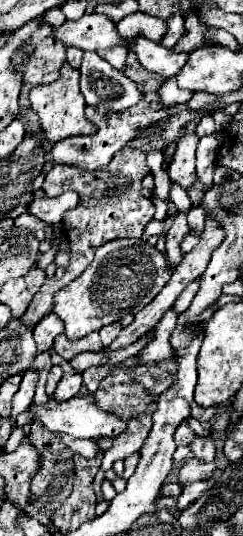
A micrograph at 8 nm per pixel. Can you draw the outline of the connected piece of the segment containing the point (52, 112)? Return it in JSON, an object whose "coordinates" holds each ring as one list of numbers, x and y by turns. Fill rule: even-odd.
{"coordinates":[[68,62,62,66,62,72,60,72,60,78,52,84,44,84,44,86,34,86,32,92,30,92,30,102,32,102,32,108,34,112,38,114,38,120,40,120,40,126,46,134,46,138,54,144,54,142,60,142,64,138,70,138,70,136,80,136,80,134,94,134,98,128,96,124,92,124,86,114,84,114,84,96,78,88,78,78,80,78,80,72,76,68,72,68]]}

